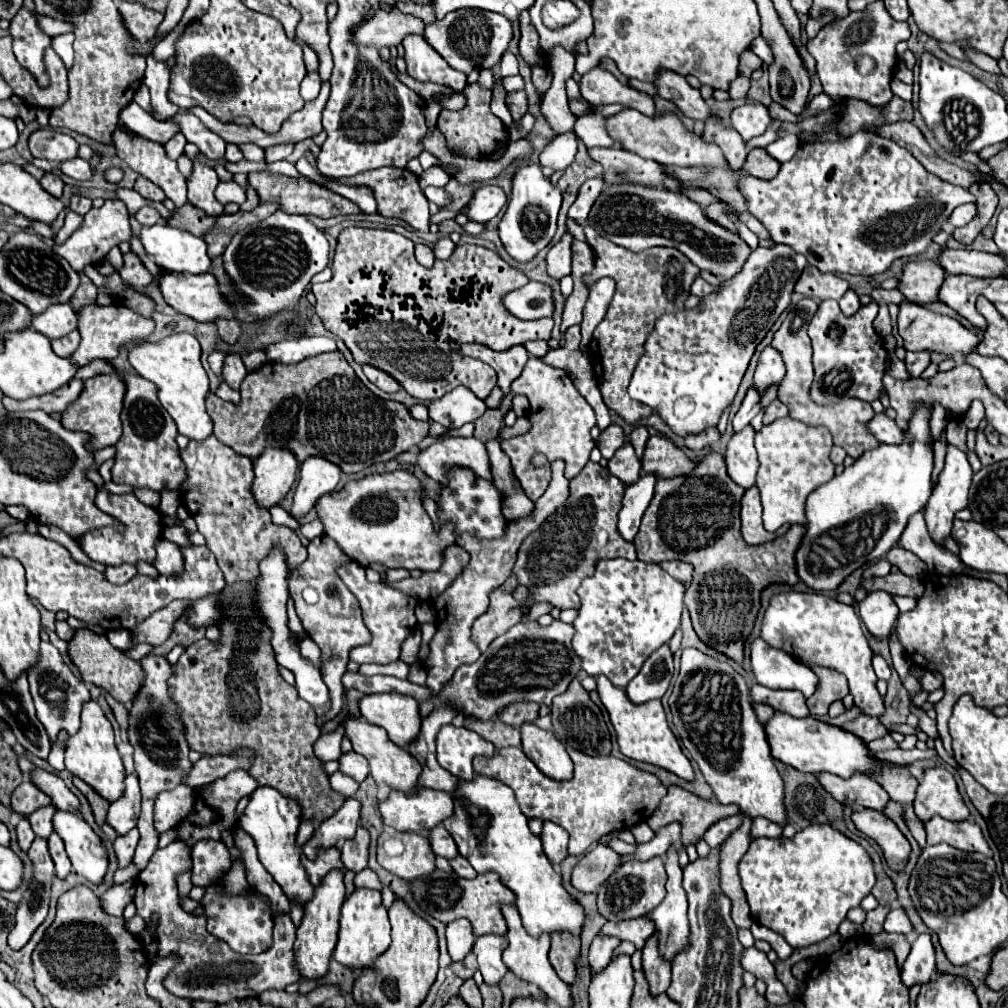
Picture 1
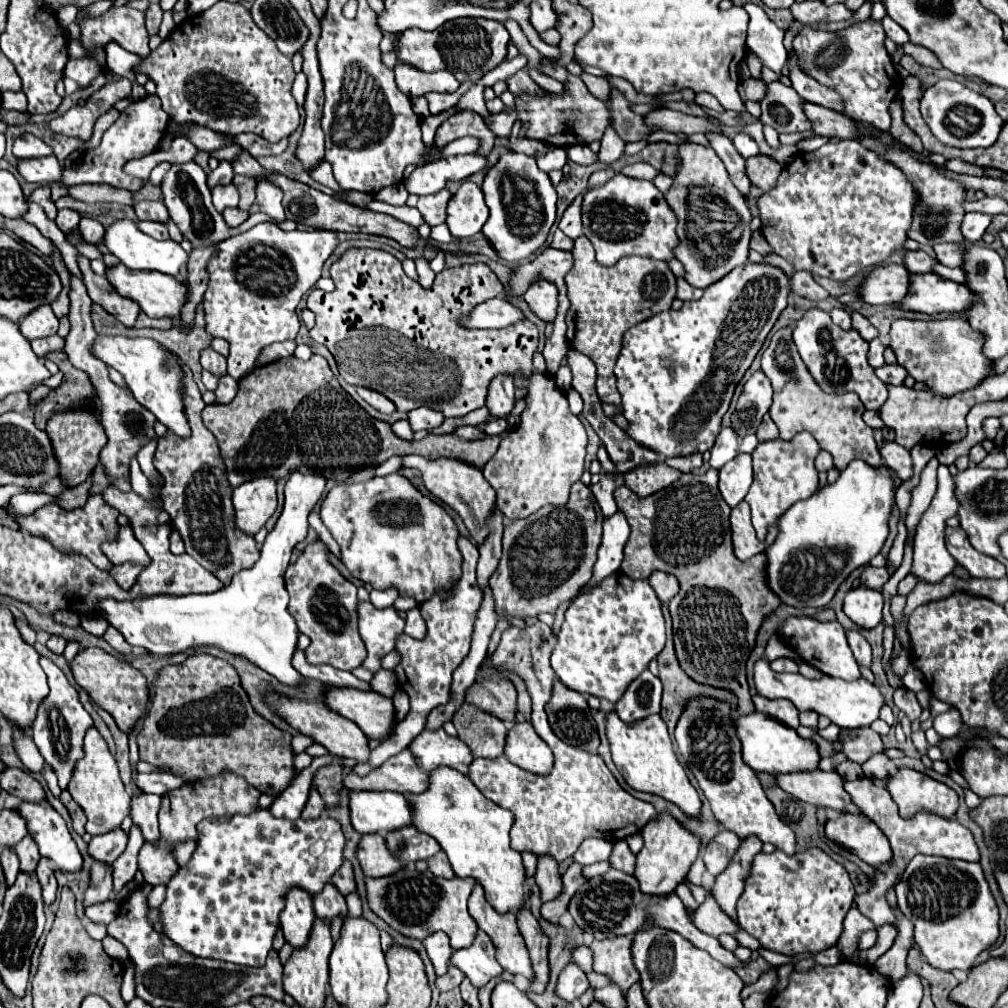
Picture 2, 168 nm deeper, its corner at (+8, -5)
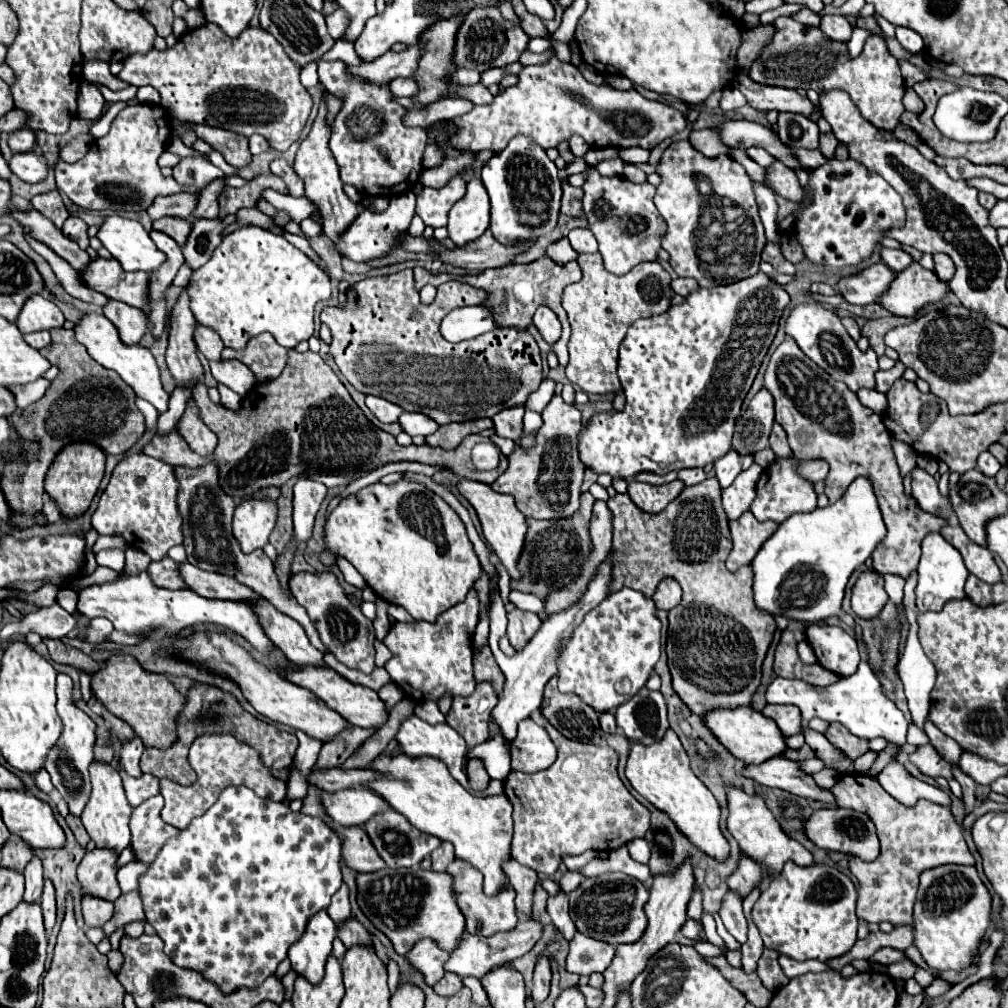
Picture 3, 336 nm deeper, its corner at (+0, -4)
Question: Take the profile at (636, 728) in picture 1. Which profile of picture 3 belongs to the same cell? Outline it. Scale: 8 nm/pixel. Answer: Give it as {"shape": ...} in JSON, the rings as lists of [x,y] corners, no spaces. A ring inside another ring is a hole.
{"shape":[[[668,730],[662,742],[648,748],[642,744],[630,744],[626,778],[642,798],[668,814],[678,832],[682,832],[682,836],[686,836],[706,856],[712,856],[718,862],[724,862],[730,856],[730,844],[720,830],[720,806],[712,792],[690,770],[690,760],[674,730]]]}

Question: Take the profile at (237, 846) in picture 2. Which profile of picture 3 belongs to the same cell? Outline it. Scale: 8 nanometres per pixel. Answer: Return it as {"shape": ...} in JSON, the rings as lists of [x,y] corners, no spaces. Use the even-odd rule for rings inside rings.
{"shape":[[[228,786],[220,794],[216,804],[206,810],[206,814],[194,818],[188,824],[188,828],[184,828],[176,838],[170,838],[162,846],[162,850],[158,852],[154,862],[138,878],[138,892],[140,892],[142,904],[144,904],[146,920],[154,926],[156,934],[162,938],[164,952],[170,956],[170,960],[174,960],[174,964],[180,968],[190,968],[190,970],[200,972],[206,980],[214,982],[222,990],[222,994],[230,994],[240,988],[248,988],[248,990],[258,988],[258,984],[262,984],[268,976],[272,976],[276,972],[278,964],[288,956],[290,944],[294,944],[294,940],[298,940],[302,936],[302,932],[306,930],[310,916],[314,916],[314,912],[326,910],[330,906],[332,894],[342,886],[340,868],[342,868],[342,842],[320,818],[292,812],[284,802],[260,798],[246,786]]]}

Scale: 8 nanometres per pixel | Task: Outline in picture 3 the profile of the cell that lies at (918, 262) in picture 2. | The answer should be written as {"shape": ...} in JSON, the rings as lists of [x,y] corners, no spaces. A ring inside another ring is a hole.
{"shape":[[[882,248],[882,250],[880,250],[880,258],[882,258],[882,262],[884,262],[888,268],[892,268],[894,272],[900,272],[902,268],[908,268],[908,266],[912,264],[912,258],[910,258],[906,252],[902,252],[902,250]]]}

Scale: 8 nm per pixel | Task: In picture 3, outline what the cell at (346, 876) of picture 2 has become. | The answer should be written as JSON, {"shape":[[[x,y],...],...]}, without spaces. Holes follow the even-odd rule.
{"shape":[[[342,884],[340,890],[334,894],[332,904],[328,906],[328,916],[334,920],[334,924],[342,924],[342,920],[350,918],[350,902],[348,902],[348,888]]]}

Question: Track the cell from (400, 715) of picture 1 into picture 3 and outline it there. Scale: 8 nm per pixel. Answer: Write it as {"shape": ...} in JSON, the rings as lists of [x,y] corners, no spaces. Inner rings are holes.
{"shape":[[[292,666],[284,674],[284,678],[296,686],[302,686],[302,688],[308,688],[310,692],[314,692],[330,710],[338,712],[346,722],[350,722],[354,726],[360,726],[360,728],[376,726],[376,728],[380,728],[388,718],[384,702],[378,698],[378,694],[374,690],[348,682],[344,676],[340,676],[332,668],[294,668]]]}

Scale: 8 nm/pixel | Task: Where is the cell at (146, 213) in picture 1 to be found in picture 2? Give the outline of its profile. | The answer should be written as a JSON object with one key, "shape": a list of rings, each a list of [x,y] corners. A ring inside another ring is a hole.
{"shape":[[[138,221],[138,229],[154,239],[168,239],[168,229],[160,221]]]}

